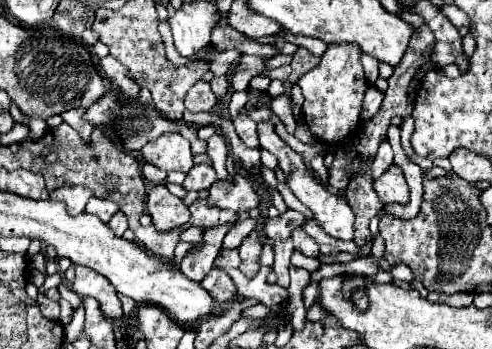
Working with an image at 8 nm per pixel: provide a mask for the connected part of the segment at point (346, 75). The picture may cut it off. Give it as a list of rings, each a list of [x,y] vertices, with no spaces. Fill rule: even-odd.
[[[332,44],[322,54],[320,64],[298,80],[298,86],[304,94],[304,122],[308,124],[310,132],[326,144],[340,144],[358,128],[362,98],[366,88],[370,86],[364,76],[364,66],[360,58],[362,50],[358,48],[358,44]]]

